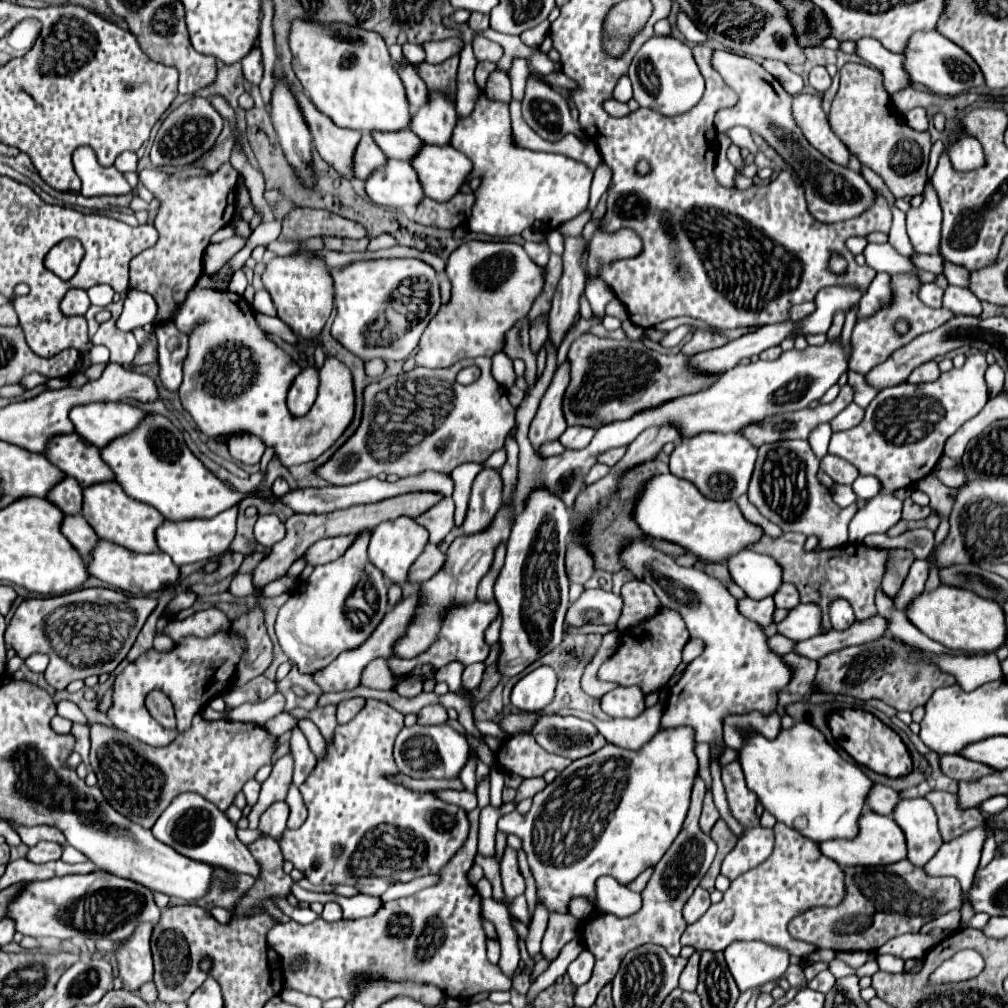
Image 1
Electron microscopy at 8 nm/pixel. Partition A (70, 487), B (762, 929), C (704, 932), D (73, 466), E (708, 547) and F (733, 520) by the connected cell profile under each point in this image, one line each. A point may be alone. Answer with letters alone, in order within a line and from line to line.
A
B C
D
E F

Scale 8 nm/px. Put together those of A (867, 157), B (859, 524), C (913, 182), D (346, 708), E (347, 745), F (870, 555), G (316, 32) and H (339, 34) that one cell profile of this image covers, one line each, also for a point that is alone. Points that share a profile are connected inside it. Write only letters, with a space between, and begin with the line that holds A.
A C
B
D
E
F
G H

